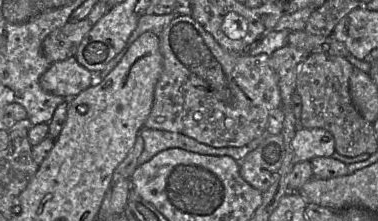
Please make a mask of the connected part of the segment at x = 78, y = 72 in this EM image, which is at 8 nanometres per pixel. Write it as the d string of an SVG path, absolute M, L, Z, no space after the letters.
M74 57L52 63L40 78L40 86L48 93L67 100L91 86L92 73Z

